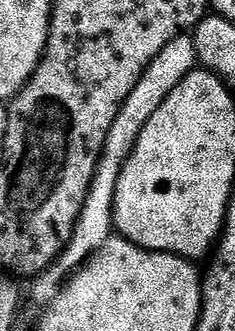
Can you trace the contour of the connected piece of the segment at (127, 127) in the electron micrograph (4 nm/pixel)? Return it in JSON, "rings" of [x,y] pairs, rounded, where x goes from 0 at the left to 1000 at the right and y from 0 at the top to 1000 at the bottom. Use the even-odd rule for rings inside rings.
{"rings":[[[770,109],[723,121],[655,181],[638,181],[638,205],[604,218],[604,242],[570,254],[570,278],[536,290],[519,326],[502,326],[502,350],[485,350],[485,375],[468,375],[468,399],[451,411],[451,435],[426,453],[417,471],[417,508],[400,508],[400,544],[383,556],[383,580],[366,592],[366,616],[349,616],[349,640],[315,677],[315,701],[281,737],[281,749],[247,773],[247,785],[196,822],[179,822],[157,840],[132,843],[136,900],[170,931],[183,931],[251,894],[272,870],[272,855],[374,789],[451,725],[481,716],[485,674],[477,644],[485,640],[485,580],[502,580],[502,532],[519,532],[519,508],[536,483],[570,459],[587,435],[587,411],[604,411],[604,387],[638,375],[638,350],[689,326],[689,302],[774,254],[796,224],[838,208],[834,148],[813,112]]]}

